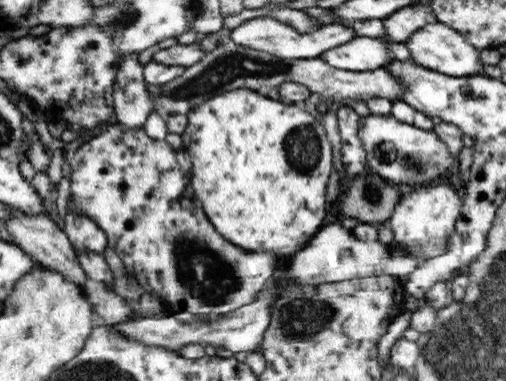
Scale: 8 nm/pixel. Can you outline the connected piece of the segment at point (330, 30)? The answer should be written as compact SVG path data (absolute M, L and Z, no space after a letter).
M257 17L238 25L231 30L230 39L236 44L250 47L259 51L266 51L271 55L287 59L313 59L319 58L325 51L345 45L358 39L357 32L344 24L327 24L323 27L301 34L293 26L281 21L275 21L270 17Z

